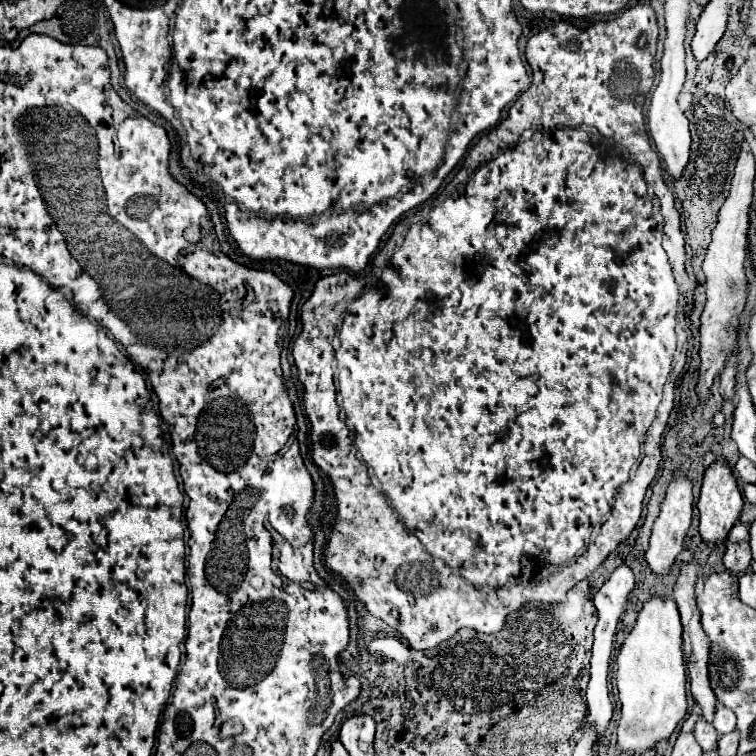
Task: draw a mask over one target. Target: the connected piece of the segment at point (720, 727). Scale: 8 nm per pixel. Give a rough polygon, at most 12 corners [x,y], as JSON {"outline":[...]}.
{"outline":[[718,704],[714,728],[728,734],[736,728],[730,708]]}

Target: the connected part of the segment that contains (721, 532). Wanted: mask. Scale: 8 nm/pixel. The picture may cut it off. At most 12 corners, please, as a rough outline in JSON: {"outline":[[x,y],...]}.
{"outline":[[726,462],[712,464],[698,500],[700,536],[722,544],[744,498]]}

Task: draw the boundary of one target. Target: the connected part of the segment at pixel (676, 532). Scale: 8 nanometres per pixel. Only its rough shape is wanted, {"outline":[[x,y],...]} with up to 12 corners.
{"outline":[[676,472],[646,562],[666,574],[692,520],[692,484]]}

